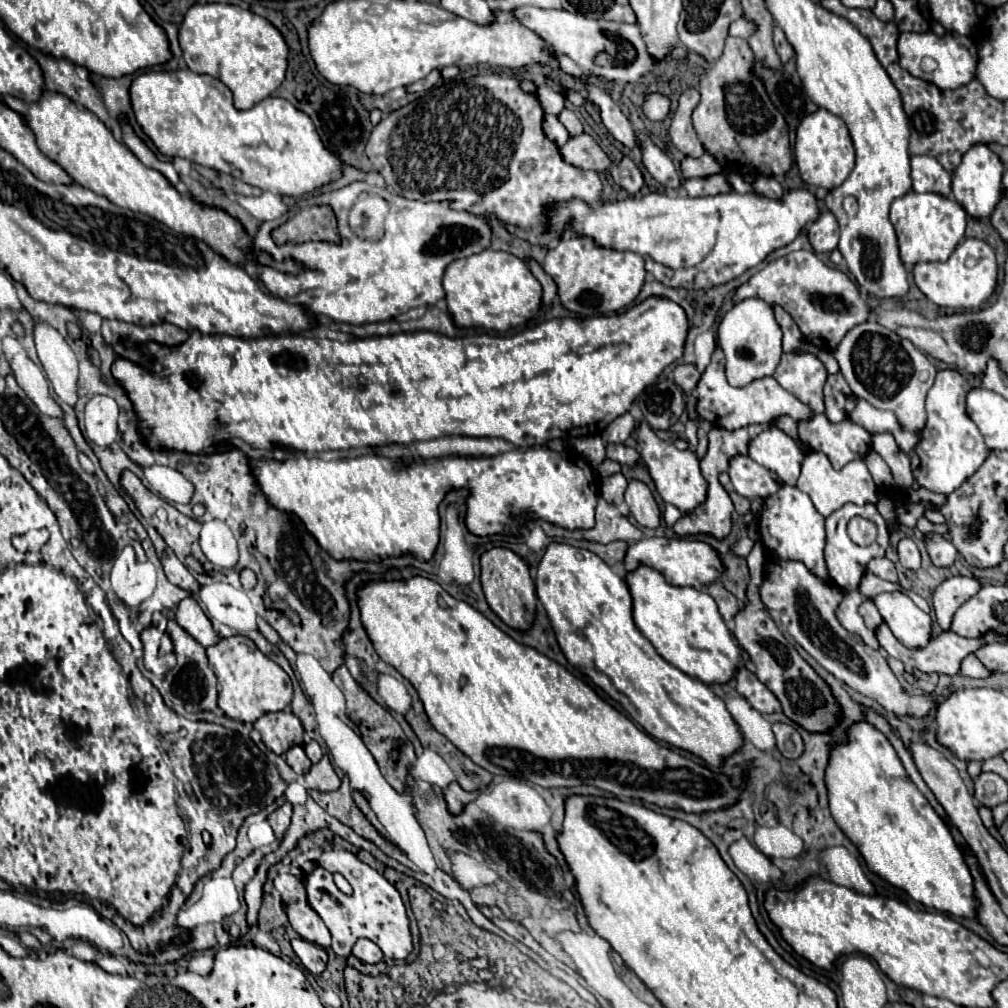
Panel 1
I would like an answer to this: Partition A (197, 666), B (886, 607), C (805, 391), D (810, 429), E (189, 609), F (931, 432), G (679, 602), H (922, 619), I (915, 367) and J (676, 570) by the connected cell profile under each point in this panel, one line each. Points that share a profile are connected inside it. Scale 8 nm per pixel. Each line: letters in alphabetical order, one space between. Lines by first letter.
A
B H
C
D
E
F
G
I
J

